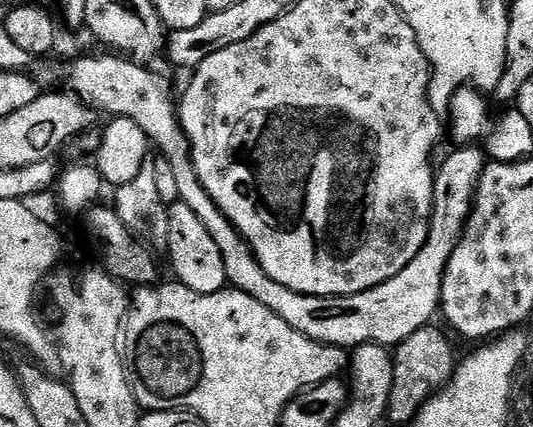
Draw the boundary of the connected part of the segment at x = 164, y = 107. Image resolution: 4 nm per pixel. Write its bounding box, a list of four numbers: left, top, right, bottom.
[66,55,485,351]

